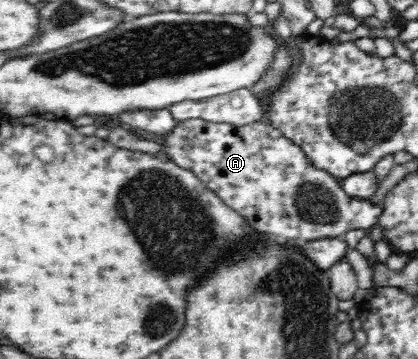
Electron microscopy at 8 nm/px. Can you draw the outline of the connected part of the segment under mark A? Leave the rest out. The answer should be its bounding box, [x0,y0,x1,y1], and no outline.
[108,118,381,241]

